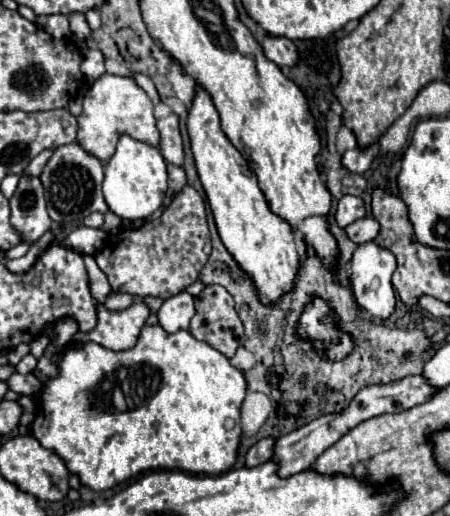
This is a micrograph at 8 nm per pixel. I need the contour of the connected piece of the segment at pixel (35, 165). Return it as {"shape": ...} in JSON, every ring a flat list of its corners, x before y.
{"shape":[[52,148,50,150,44,150,44,152,40,152,30,164,28,164,28,168,26,168,26,174,30,174,30,176,38,176,40,172,42,172,42,168,44,168,44,164,50,160,50,156,52,156]]}

